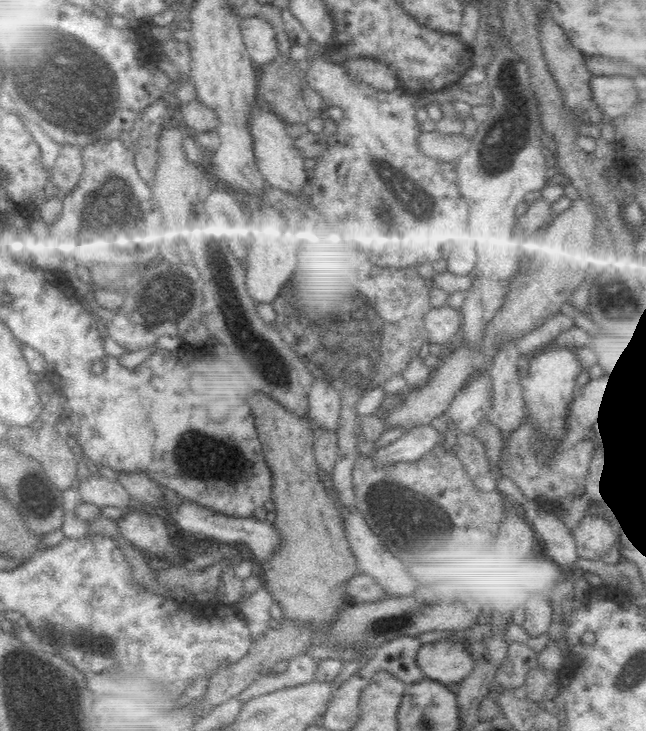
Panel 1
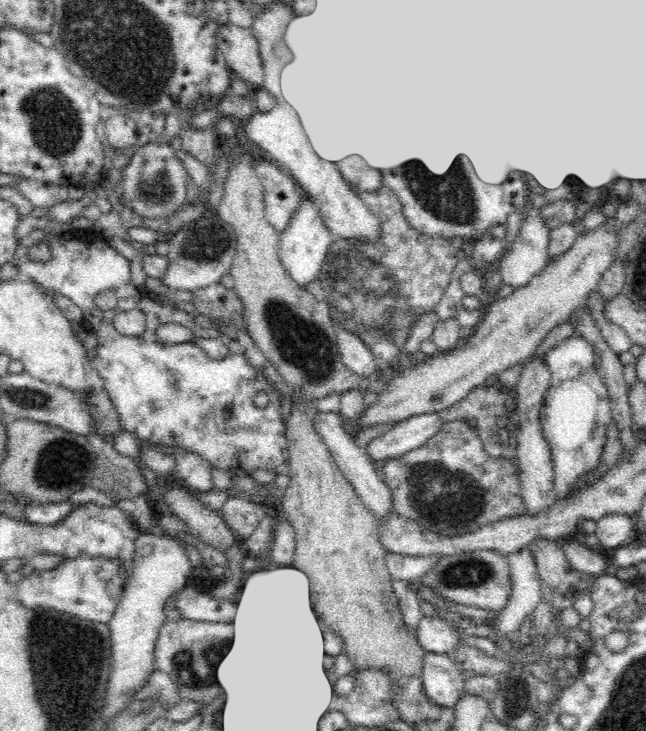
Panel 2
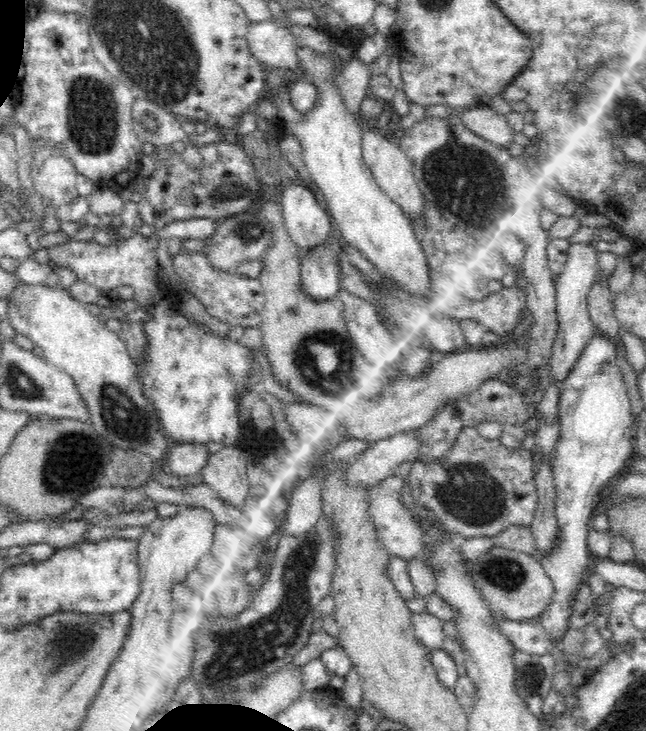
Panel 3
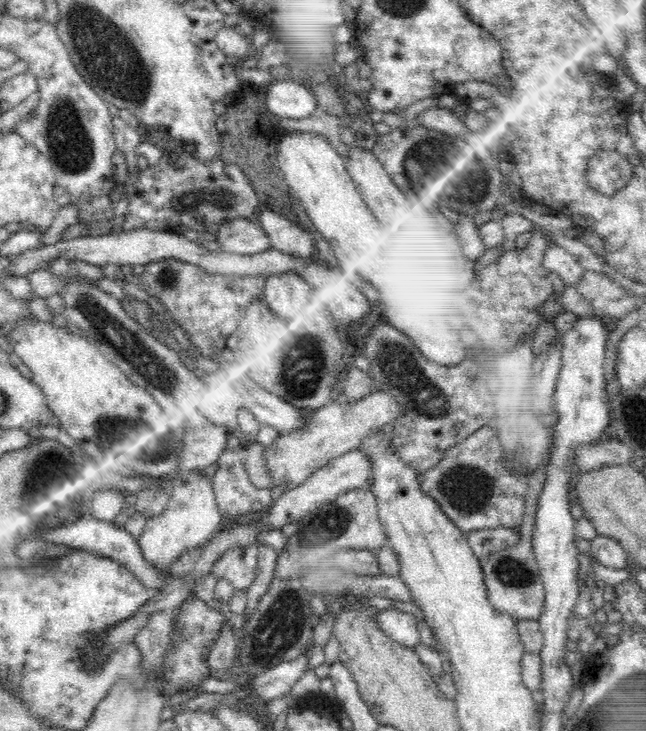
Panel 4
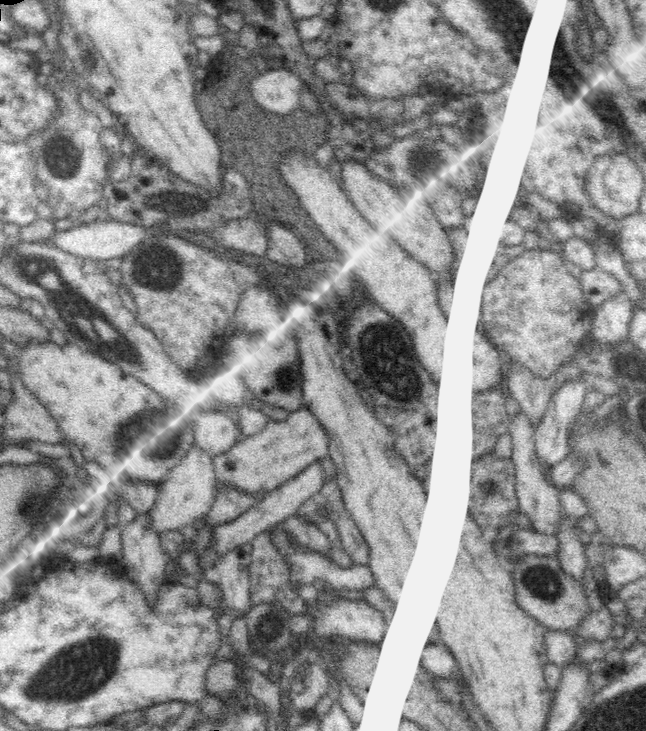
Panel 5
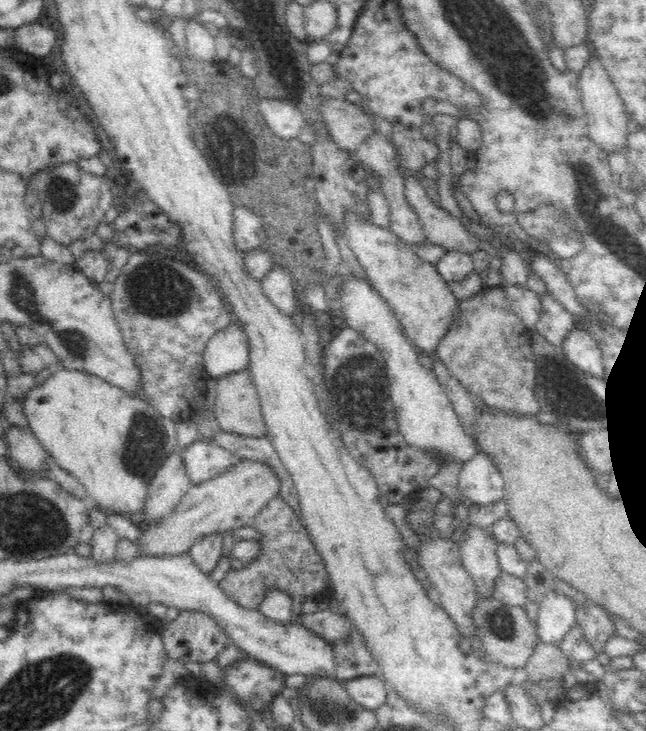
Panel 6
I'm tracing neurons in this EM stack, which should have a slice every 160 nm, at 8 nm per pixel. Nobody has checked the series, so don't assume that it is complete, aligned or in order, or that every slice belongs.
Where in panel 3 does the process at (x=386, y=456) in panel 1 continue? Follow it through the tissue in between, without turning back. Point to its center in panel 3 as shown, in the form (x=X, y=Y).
(x=380, y=460)

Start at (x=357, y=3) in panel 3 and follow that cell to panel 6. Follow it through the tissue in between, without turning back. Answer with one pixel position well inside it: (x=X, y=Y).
(x=320, y=15)

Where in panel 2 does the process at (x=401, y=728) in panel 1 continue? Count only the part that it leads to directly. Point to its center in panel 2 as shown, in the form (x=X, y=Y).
(x=442, y=680)

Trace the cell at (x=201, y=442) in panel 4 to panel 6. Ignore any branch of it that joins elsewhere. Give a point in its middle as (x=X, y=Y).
(x=203, y=462)

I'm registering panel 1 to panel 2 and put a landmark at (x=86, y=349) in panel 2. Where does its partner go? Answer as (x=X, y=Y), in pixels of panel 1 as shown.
(x=56, y=392)

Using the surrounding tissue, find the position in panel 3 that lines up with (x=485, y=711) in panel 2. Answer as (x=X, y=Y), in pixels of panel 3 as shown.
(x=493, y=712)

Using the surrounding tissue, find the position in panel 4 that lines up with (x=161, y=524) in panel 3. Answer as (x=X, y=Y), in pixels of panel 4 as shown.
(x=154, y=526)

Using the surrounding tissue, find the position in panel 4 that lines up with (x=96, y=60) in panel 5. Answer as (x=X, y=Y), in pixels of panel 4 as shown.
(x=111, y=63)

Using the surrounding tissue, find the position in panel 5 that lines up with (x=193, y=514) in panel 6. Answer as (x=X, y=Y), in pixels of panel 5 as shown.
(x=226, y=482)

